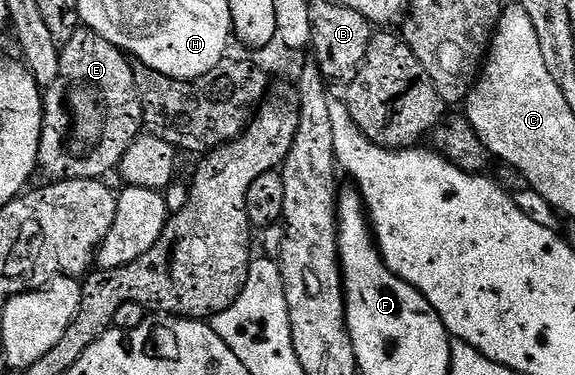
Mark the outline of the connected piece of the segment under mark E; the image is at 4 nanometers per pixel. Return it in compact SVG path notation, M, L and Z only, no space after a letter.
M78 28L61 47L60 74L42 95L42 135L38 165L50 180L68 178L105 179L109 170L117 171L122 165L124 152L134 143L143 129L142 101L136 88L131 59L113 46L95 30Z

